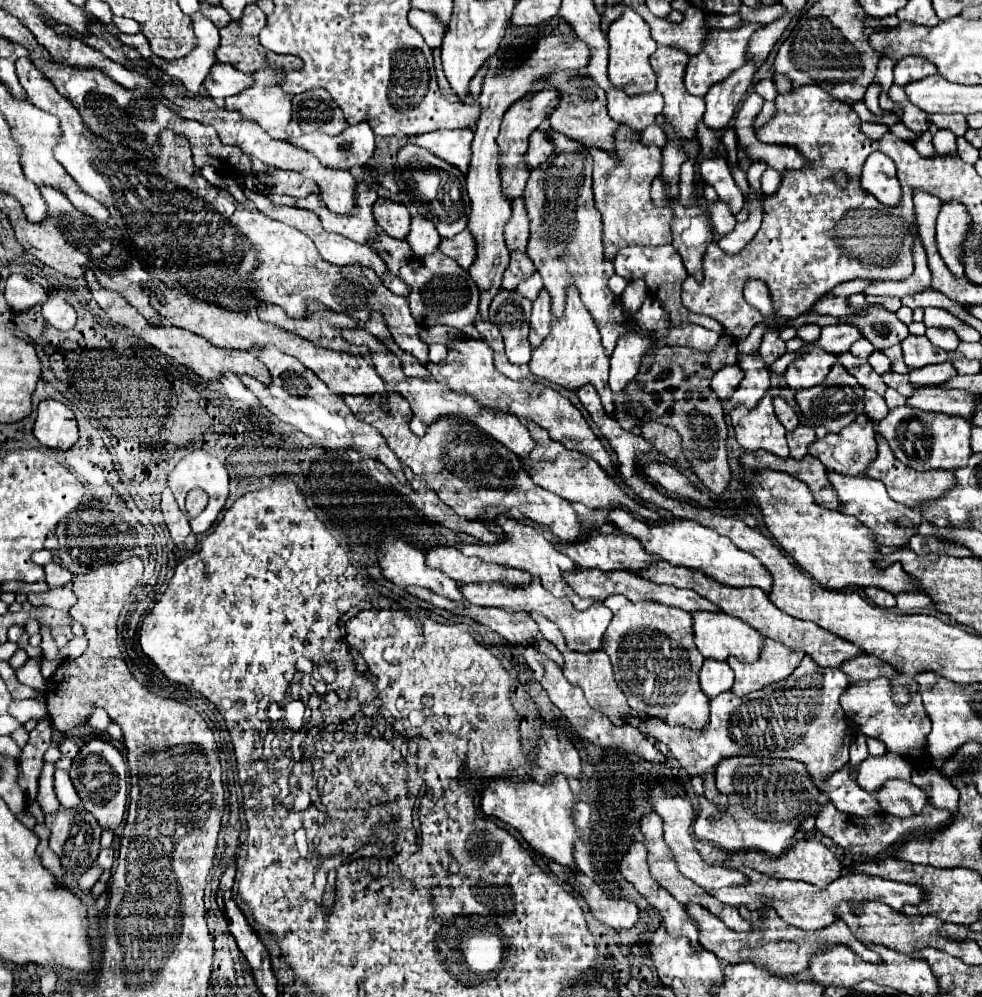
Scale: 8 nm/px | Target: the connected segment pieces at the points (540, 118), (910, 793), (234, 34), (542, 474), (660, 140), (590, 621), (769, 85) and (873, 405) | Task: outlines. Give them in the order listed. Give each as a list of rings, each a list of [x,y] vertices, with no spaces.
[[[552,88],[552,90],[538,90],[538,92],[532,92],[532,94],[526,94],[522,96],[518,102],[514,102],[506,114],[504,114],[504,120],[502,120],[502,128],[500,128],[500,136],[498,136],[498,146],[502,150],[502,182],[504,182],[504,190],[506,190],[506,196],[510,200],[522,196],[524,192],[524,186],[526,186],[526,180],[528,180],[528,166],[524,162],[524,152],[526,152],[526,146],[528,146],[528,136],[540,128],[540,124],[544,124],[544,120],[548,118],[548,114],[558,106],[560,102],[560,90],[558,88]]]
[[[886,782],[876,794],[884,812],[898,818],[912,818],[922,814],[928,804],[926,794],[912,782]]]
[[[248,4],[244,8],[244,16],[242,20],[238,22],[232,22],[228,26],[224,26],[220,30],[220,46],[216,50],[216,58],[218,62],[228,62],[232,64],[234,68],[242,70],[242,72],[248,72],[248,74],[254,74],[258,70],[264,70],[264,68],[274,68],[274,70],[284,70],[284,72],[290,72],[290,70],[300,70],[302,68],[302,60],[296,58],[296,56],[280,56],[280,54],[274,54],[270,50],[266,50],[260,40],[258,40],[258,34],[260,30],[266,26],[266,14],[256,6],[256,4]]]
[[[526,422],[526,426],[528,426],[530,434],[534,436],[534,440],[538,442],[538,446],[530,454],[530,458],[522,458],[522,462],[538,486],[558,494],[560,498],[564,498],[568,502],[582,502],[588,508],[614,510],[614,508],[630,506],[630,510],[632,510],[632,504],[630,504],[626,492],[600,468],[598,462],[594,462],[592,458],[586,458],[586,454],[568,450],[562,442],[554,442],[546,430],[534,426],[532,422]]]
[[[648,128],[648,130],[640,132],[640,140],[642,140],[642,144],[654,144],[658,148],[666,146],[666,134],[662,128]]]
[[[532,578],[530,586],[528,588],[506,588],[498,582],[494,584],[466,584],[466,586],[460,586],[464,598],[468,598],[468,602],[476,604],[476,606],[496,606],[496,608],[502,608],[506,612],[538,612],[542,614],[544,618],[552,620],[564,634],[564,640],[566,640],[566,646],[574,652],[596,652],[602,648],[602,640],[604,640],[604,632],[612,620],[612,612],[602,606],[602,604],[594,604],[590,606],[588,610],[584,612],[578,612],[574,610],[574,606],[570,604],[570,600],[566,598],[554,598],[548,590],[542,588],[542,584],[538,582],[538,578]]]
[[[760,80],[760,82],[756,84],[756,92],[758,92],[764,100],[776,100],[776,96],[778,96],[778,90],[776,90],[776,86],[774,86],[772,80]]]
[[[866,390],[864,404],[866,404],[866,414],[868,414],[872,420],[880,422],[882,418],[888,416],[888,406],[886,406],[886,402],[884,402],[884,398],[882,398],[880,394],[874,394],[872,390]]]

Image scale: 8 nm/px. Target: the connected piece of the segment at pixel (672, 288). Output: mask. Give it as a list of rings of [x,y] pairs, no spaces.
[[[662,246],[662,248],[624,248],[616,254],[614,268],[616,268],[616,274],[626,278],[628,282],[630,280],[644,280],[648,290],[662,302],[662,306],[670,314],[670,322],[674,326],[680,326],[682,322],[690,322],[690,324],[700,324],[700,326],[706,326],[710,330],[716,330],[718,334],[726,332],[720,322],[716,322],[708,316],[694,314],[682,306],[680,288],[682,288],[682,282],[686,280],[686,268],[682,266],[682,260],[678,258],[678,252],[674,248],[668,248],[668,246]]]

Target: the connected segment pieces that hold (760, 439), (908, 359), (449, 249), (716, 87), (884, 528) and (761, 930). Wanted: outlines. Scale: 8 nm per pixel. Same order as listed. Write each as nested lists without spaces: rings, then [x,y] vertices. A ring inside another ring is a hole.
[[[764,396],[754,408],[736,406],[730,412],[736,440],[744,450],[768,450],[776,456],[788,456],[786,430],[778,422],[772,406],[772,396]]]
[[[908,336],[902,340],[904,362],[908,368],[920,368],[928,364],[940,364],[950,360],[950,352],[938,350],[926,336]]]
[[[466,228],[464,232],[456,234],[456,238],[442,240],[438,246],[446,256],[454,258],[462,268],[470,268],[470,264],[476,260],[476,242],[472,232]]]
[[[750,60],[742,68],[734,70],[726,80],[716,82],[710,86],[706,98],[706,112],[704,122],[712,130],[722,130],[732,120],[738,102],[752,86],[754,74],[758,72],[758,66]]]
[[[828,470],[828,474],[830,474],[830,482],[832,482],[834,490],[838,492],[838,498],[840,498],[840,504],[842,504],[840,510],[844,514],[856,516],[864,526],[874,530],[874,534],[876,534],[876,538],[880,540],[882,546],[904,546],[904,544],[908,544],[912,534],[906,534],[906,530],[898,530],[896,526],[888,526],[888,524],[894,524],[894,518],[900,518],[900,516],[908,516],[908,518],[914,518],[914,522],[922,522],[922,516],[918,514],[920,510],[914,510],[914,508],[908,508],[908,506],[902,506],[902,504],[894,502],[888,496],[886,486],[880,480],[850,478],[850,476],[836,474],[832,470]]]
[[[686,904],[686,908],[690,910],[690,916],[696,918],[698,926],[700,926],[700,944],[706,950],[714,952],[720,960],[724,960],[728,964],[740,964],[744,960],[750,960],[756,966],[766,968],[770,974],[798,974],[798,972],[808,970],[810,956],[822,954],[824,952],[824,946],[838,944],[848,946],[862,960],[866,960],[866,962],[874,962],[874,964],[880,964],[882,962],[882,958],[874,950],[870,950],[866,944],[862,944],[852,934],[852,930],[846,926],[846,922],[834,922],[834,926],[826,926],[826,930],[805,932],[780,920],[775,910],[771,907],[763,907],[750,912],[746,906],[738,906],[742,918],[748,918],[754,924],[754,928],[752,928],[752,932],[734,934],[720,918],[716,918],[714,914],[710,914],[710,910],[706,910],[704,906]],[[748,912],[750,912],[750,916],[748,916]],[[800,938],[804,938],[804,940],[800,940]]]

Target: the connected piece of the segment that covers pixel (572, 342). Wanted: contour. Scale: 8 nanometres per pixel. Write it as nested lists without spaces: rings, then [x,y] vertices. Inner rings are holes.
[[[568,286],[564,314],[562,314],[562,318],[552,316],[550,334],[532,352],[530,372],[538,378],[546,378],[546,380],[556,382],[570,390],[576,390],[578,386],[584,386],[588,382],[594,384],[596,392],[602,398],[604,410],[612,416],[614,414],[614,392],[608,386],[608,366],[610,366],[610,356],[606,354],[606,350],[600,342],[600,332],[598,332],[590,312],[582,304],[580,292],[576,290],[576,286]]]

